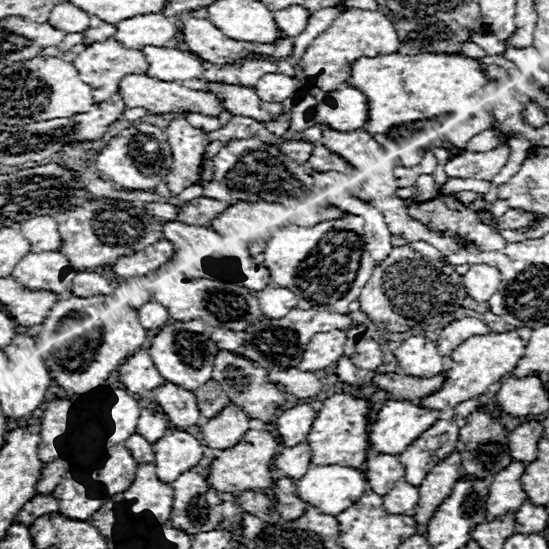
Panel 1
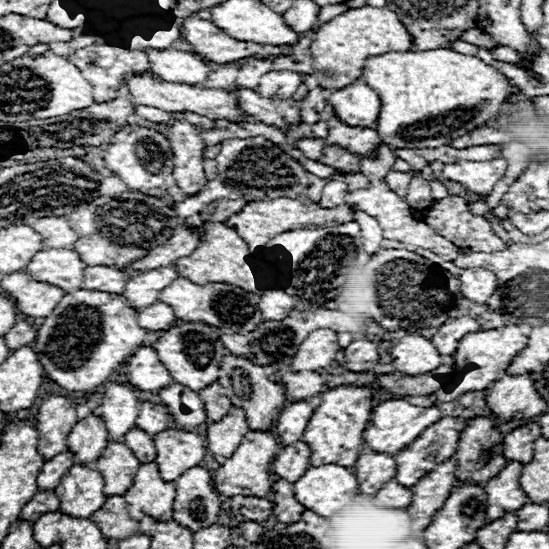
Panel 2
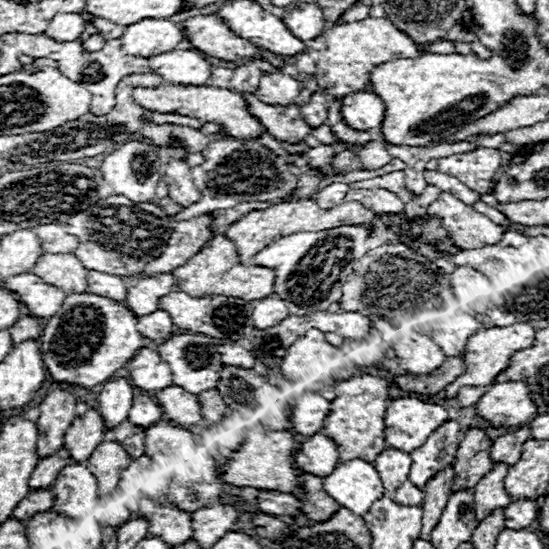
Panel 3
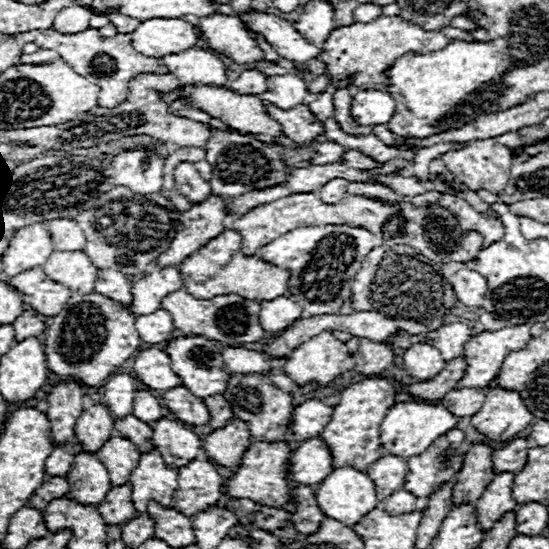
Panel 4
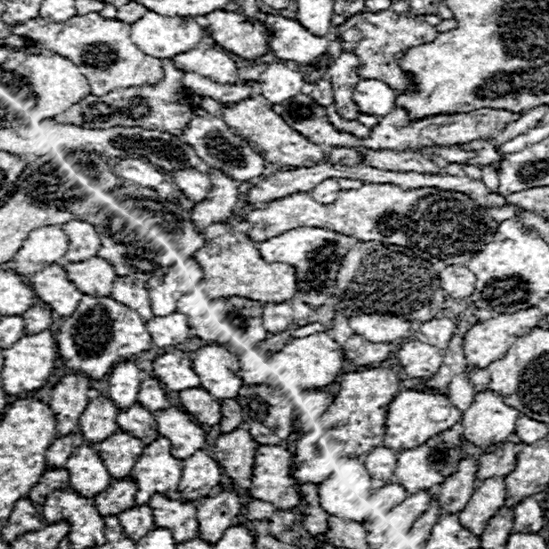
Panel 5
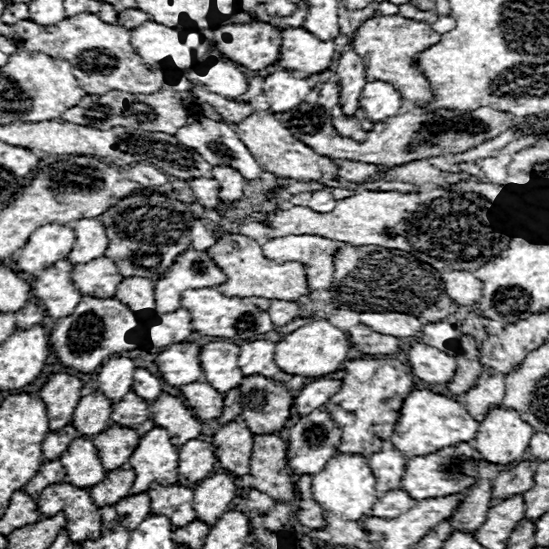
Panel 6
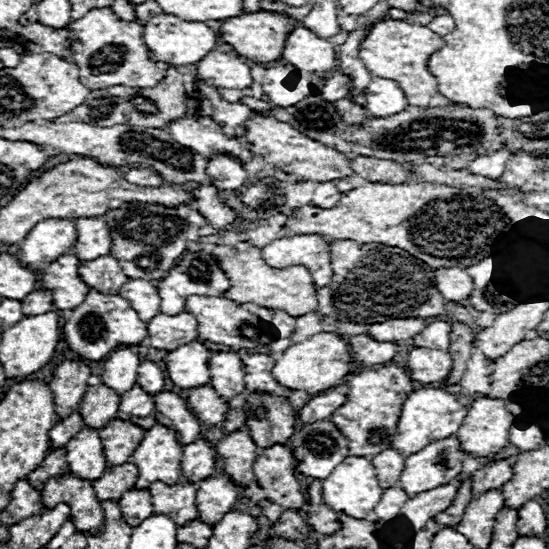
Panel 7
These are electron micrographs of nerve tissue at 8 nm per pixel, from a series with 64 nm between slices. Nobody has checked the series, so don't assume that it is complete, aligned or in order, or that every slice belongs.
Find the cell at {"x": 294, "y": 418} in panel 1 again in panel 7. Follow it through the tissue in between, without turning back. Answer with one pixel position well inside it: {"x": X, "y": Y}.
{"x": 324, "y": 406}

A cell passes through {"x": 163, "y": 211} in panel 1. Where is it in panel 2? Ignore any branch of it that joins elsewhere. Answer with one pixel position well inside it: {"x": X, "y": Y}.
{"x": 248, "y": 169}

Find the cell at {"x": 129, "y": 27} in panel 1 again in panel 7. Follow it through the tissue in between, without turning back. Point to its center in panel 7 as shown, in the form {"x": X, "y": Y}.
{"x": 178, "y": 43}

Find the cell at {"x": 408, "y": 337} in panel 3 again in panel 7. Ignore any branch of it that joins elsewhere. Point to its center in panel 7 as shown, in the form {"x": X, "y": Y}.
{"x": 426, "y": 366}

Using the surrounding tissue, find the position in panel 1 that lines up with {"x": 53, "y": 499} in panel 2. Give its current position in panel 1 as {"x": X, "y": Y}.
{"x": 53, "y": 496}

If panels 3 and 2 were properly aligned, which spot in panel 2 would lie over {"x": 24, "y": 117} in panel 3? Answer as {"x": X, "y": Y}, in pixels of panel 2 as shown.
{"x": 27, "y": 103}

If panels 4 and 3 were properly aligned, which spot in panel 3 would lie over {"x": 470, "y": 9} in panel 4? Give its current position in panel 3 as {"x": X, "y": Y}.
{"x": 460, "y": 16}

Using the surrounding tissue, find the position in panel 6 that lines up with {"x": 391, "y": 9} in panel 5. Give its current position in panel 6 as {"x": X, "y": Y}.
{"x": 394, "y": 10}

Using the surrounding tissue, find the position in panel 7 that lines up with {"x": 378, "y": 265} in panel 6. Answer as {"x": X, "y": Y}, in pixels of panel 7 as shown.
{"x": 380, "y": 267}

